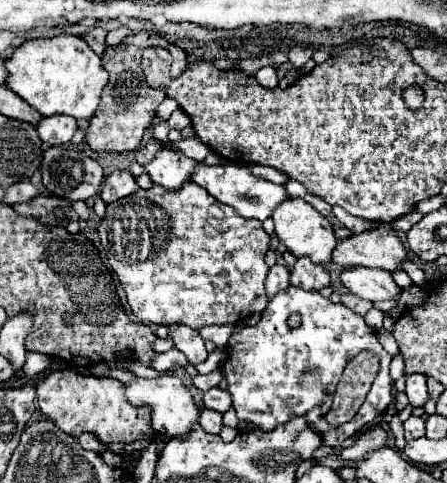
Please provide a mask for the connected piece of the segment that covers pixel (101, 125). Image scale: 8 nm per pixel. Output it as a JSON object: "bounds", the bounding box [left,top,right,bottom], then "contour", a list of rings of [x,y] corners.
{"bounds":[85,32,165,152],"contour":[[[137,32],[127,36],[119,46],[107,46],[103,54],[103,66],[109,72],[109,82],[103,90],[101,104],[97,112],[93,114],[89,128],[85,132],[87,144],[95,152],[135,152],[145,136],[145,132],[153,126],[155,120],[155,110],[159,102],[165,98],[163,88],[151,88],[145,80],[145,74],[141,74],[139,62],[141,62],[141,52],[147,46],[161,46],[163,48],[163,36],[155,32]]]}

